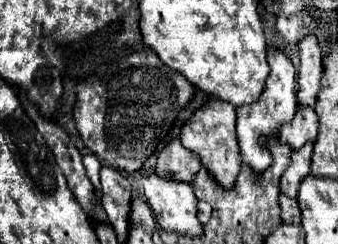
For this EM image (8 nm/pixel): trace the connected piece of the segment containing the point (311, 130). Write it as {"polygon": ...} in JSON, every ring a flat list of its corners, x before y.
{"polygon":[[297,107,295,119,291,123,287,123,281,129,281,143,289,145,291,151,297,151,297,147,303,147,309,141,317,141,317,129,319,129,319,121,313,109,305,107]]}

